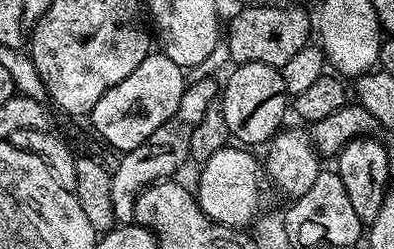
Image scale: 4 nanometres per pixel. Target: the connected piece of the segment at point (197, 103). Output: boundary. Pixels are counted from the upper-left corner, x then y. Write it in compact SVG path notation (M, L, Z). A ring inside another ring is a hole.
M198 78L189 83L180 96L180 108L144 140L136 148L125 151L118 162L118 167L113 167L110 179L112 180L112 212L114 221L118 224L130 224L134 222L134 209L136 208L136 196L144 192L157 182L164 182L175 177L174 174L190 158L190 145L192 144L192 132L200 124L204 112L208 112L210 106L215 105L220 94L219 83L214 83L210 78Z

